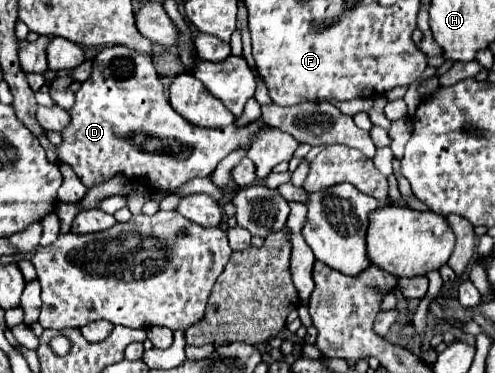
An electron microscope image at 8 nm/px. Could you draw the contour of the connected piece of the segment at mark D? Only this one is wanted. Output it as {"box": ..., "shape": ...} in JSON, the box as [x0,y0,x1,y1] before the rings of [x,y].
{"box":[58,47,268,191],"shape":[[[106,47],[102,49],[92,67],[92,75],[76,93],[76,103],[68,111],[70,123],[62,129],[62,143],[58,145],[58,163],[66,163],[74,169],[80,181],[90,189],[98,183],[112,179],[114,175],[124,175],[126,179],[142,179],[150,183],[152,191],[178,191],[186,181],[194,177],[208,177],[216,165],[236,149],[248,149],[258,137],[262,127],[268,127],[262,119],[248,125],[238,125],[236,121],[228,127],[206,129],[186,123],[168,103],[164,95],[164,85],[152,65],[152,55],[134,51],[130,47]]]}

